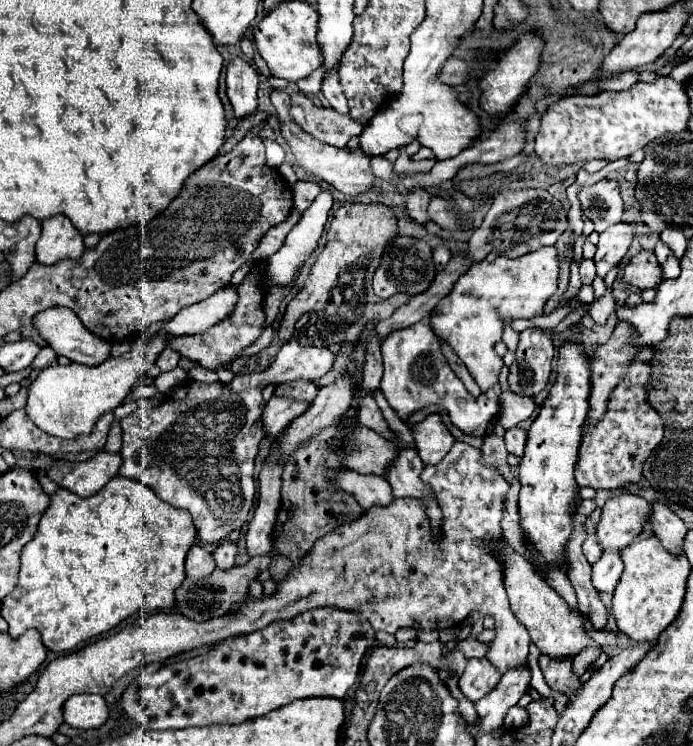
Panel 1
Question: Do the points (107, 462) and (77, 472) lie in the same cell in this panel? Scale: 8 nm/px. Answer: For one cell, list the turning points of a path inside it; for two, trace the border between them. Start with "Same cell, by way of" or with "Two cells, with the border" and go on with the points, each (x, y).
Same cell, by way of (92, 464)

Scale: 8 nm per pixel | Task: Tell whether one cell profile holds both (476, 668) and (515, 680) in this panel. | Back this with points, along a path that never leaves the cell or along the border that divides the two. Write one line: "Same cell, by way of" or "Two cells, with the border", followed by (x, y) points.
Two cells, with the border (475, 702), (479, 702), (479, 699), (490, 694), (501, 680), (502, 674)

